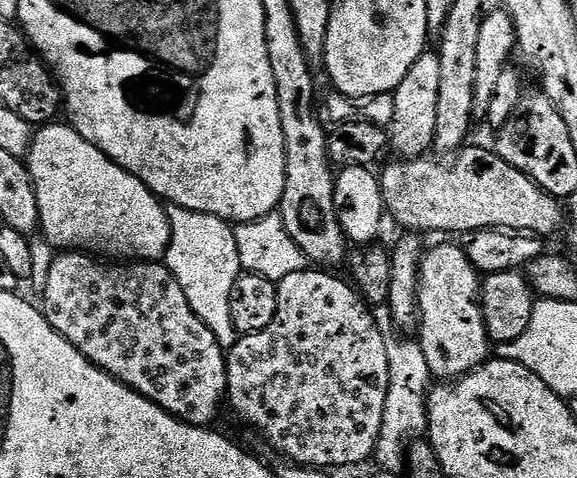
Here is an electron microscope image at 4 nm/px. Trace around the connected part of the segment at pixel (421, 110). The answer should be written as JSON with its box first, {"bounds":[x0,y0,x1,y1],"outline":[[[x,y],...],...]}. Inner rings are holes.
{"bounds":[388,50,440,158],"outline":[[[427,50],[412,62],[404,82],[393,93],[395,113],[388,125],[388,144],[398,158],[422,158],[434,148],[436,134],[436,101],[440,94],[440,58],[437,51]]]}

